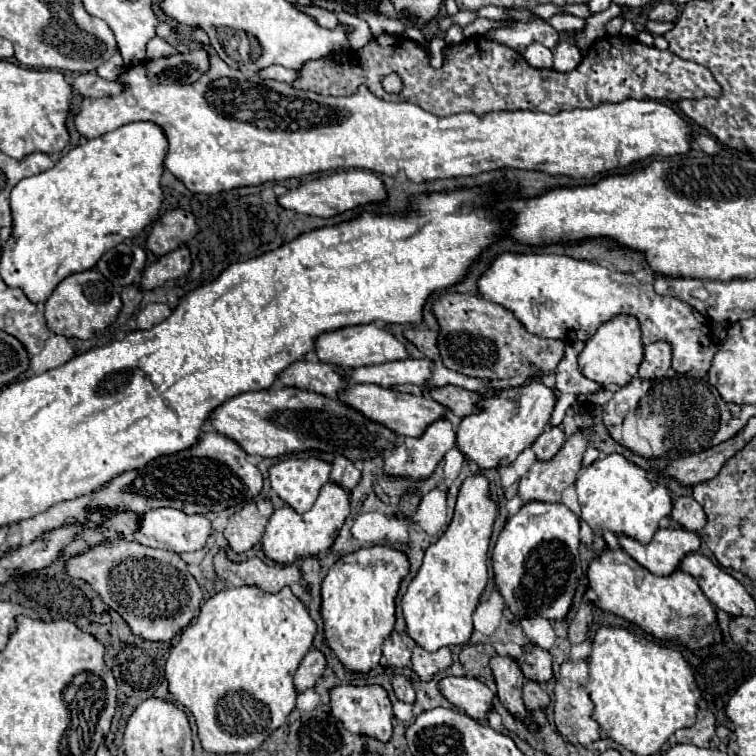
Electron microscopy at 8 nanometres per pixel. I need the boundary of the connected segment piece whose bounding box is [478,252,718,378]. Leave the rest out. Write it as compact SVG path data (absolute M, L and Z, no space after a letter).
M498 254L492 266L478 280L484 298L512 310L528 332L540 338L562 342L586 342L598 326L618 314L636 316L642 328L642 344L664 340L672 348L672 368L686 376L706 376L718 346L710 334L710 320L690 304L660 296L652 284L636 280L632 274L612 272L596 262L574 260L558 254Z

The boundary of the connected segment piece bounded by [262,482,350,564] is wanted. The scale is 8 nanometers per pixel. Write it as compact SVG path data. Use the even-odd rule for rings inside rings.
M334 482L326 484L320 490L318 500L304 514L294 512L290 506L282 506L268 520L268 526L266 526L266 532L264 532L264 538L262 538L264 556L268 560L276 562L276 564L292 564L296 558L302 558L306 554L314 556L314 554L326 552L334 544L348 512L350 512L348 492L344 488L340 488L338 484L334 484Z

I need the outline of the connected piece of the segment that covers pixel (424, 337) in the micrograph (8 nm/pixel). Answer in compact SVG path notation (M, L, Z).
M408 328L406 332L404 332L404 336L410 340L410 342L414 342L414 346L420 350L420 352L424 352L430 360L440 360L440 354L438 354L438 346L436 346L436 342L438 342L438 332L434 332L434 330L428 330L428 328Z

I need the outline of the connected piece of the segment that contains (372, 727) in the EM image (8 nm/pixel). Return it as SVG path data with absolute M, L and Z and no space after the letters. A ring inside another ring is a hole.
M336 686L330 692L332 714L350 730L352 734L362 734L388 742L392 736L392 704L382 686Z

